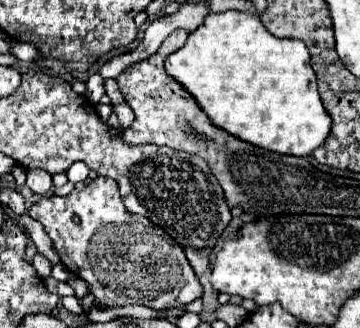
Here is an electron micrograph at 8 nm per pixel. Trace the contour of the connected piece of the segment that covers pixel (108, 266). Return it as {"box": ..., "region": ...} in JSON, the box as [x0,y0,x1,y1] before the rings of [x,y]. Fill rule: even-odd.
{"box":[28,177,204,311],"region":[[[96,177],[82,191],[74,189],[68,197],[56,197],[56,195],[42,197],[36,203],[32,203],[28,215],[42,223],[44,231],[52,239],[52,245],[54,245],[62,265],[70,273],[78,275],[80,279],[84,279],[90,285],[90,291],[96,297],[96,303],[102,307],[146,305],[156,311],[162,311],[162,309],[170,309],[170,307],[184,307],[204,295],[204,287],[200,285],[182,247],[170,235],[166,235],[166,231],[162,231],[158,225],[150,223],[146,217],[130,213],[122,203],[122,197],[118,193],[118,183],[110,177]],[[74,215],[80,217],[80,221],[82,221],[80,225],[74,223]]]}

